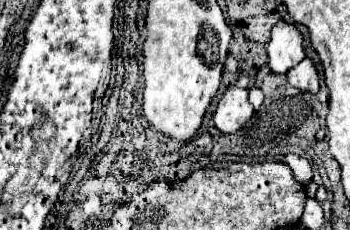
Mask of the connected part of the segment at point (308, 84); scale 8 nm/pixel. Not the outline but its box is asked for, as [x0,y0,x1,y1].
[287,58,319,92]

